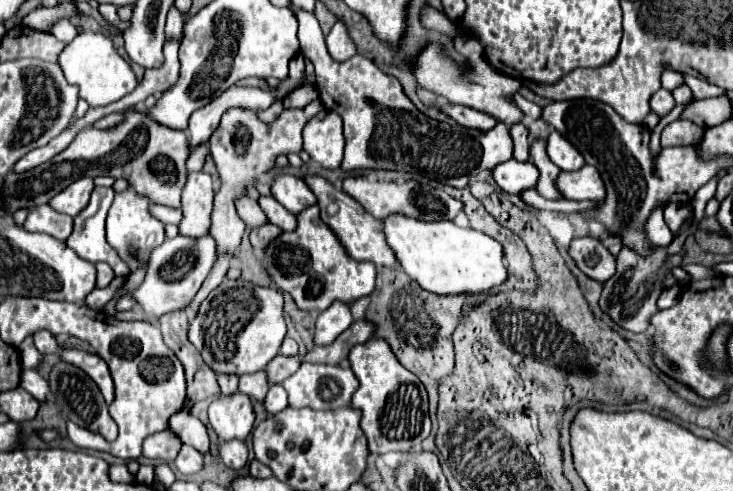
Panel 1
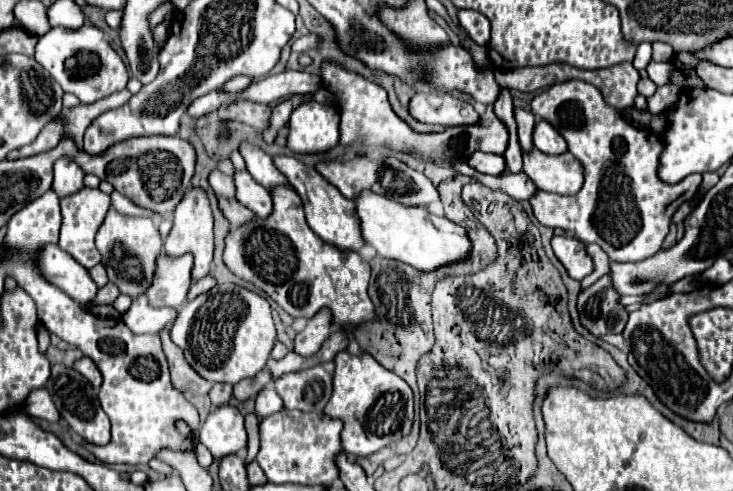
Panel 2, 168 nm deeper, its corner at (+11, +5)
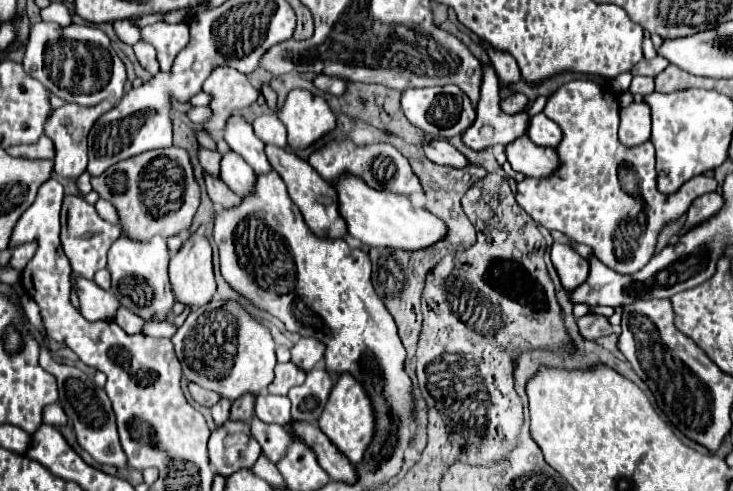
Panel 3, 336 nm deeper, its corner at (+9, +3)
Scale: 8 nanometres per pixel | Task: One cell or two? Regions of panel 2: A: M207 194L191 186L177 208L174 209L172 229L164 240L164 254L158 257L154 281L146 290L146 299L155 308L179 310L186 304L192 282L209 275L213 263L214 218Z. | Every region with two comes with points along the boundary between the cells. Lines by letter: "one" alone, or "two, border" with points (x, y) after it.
A: two, border (164, 254), (175, 257), (188, 253), (192, 257), (190, 269), (190, 279), (192, 281)

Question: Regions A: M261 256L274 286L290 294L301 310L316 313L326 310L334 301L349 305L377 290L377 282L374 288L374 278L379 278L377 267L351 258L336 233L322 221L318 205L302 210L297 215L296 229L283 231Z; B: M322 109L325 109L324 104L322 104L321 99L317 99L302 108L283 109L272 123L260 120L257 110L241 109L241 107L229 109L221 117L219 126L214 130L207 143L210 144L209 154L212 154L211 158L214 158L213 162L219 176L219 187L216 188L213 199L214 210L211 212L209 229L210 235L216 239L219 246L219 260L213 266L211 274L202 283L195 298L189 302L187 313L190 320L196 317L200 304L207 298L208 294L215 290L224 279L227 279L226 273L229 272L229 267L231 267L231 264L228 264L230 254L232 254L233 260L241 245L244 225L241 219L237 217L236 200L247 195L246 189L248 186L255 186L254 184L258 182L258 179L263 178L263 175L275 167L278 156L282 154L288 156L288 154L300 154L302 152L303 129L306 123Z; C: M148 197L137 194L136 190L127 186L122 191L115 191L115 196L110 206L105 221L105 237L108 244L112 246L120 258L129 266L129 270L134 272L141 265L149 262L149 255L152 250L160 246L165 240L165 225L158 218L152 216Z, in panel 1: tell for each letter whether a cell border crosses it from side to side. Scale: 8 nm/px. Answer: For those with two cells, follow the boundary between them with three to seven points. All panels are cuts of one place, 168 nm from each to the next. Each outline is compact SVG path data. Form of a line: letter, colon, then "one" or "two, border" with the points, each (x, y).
A: one
B: one
C: one

